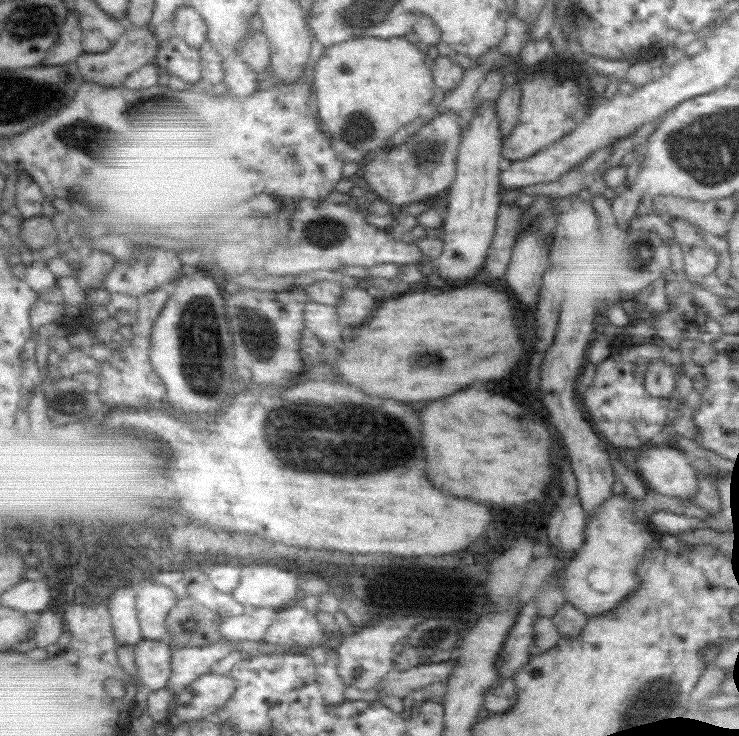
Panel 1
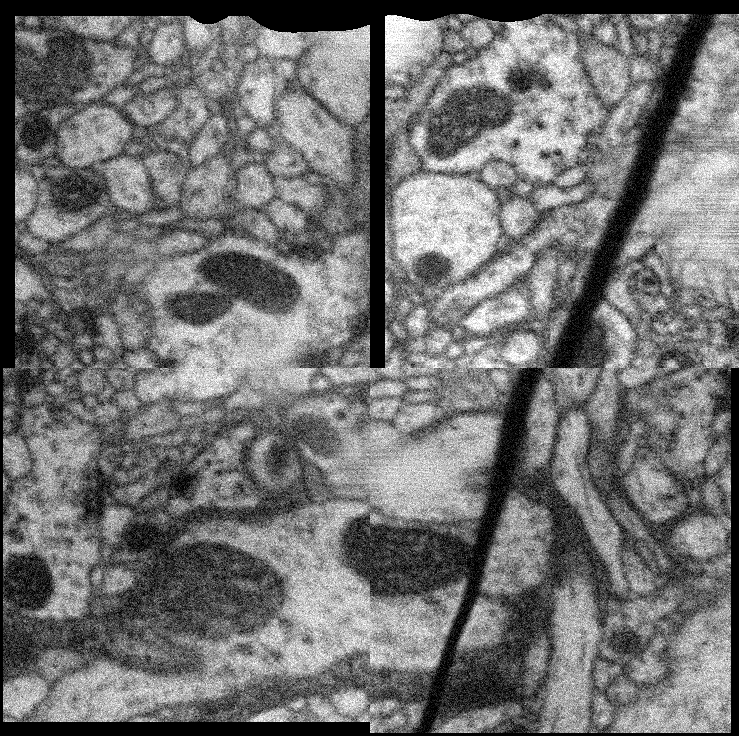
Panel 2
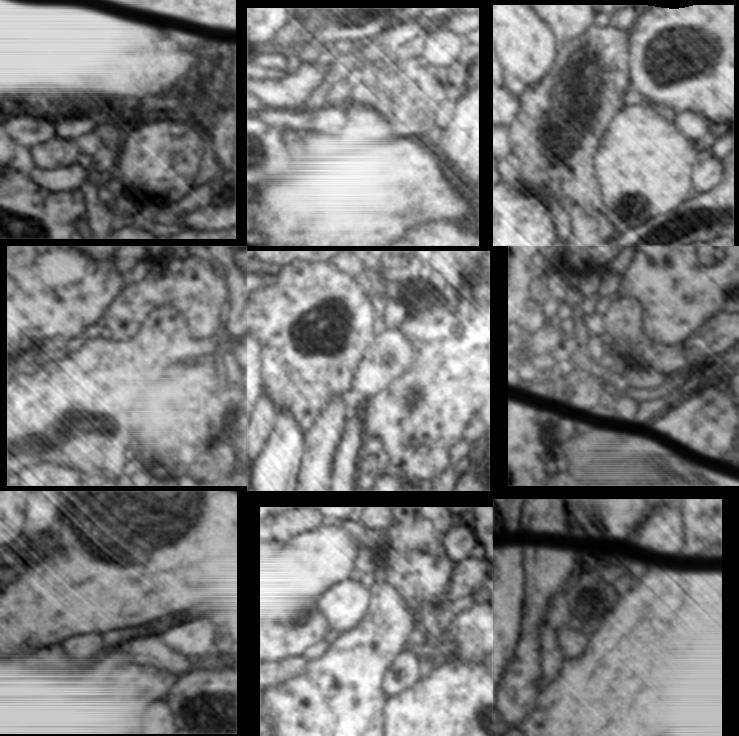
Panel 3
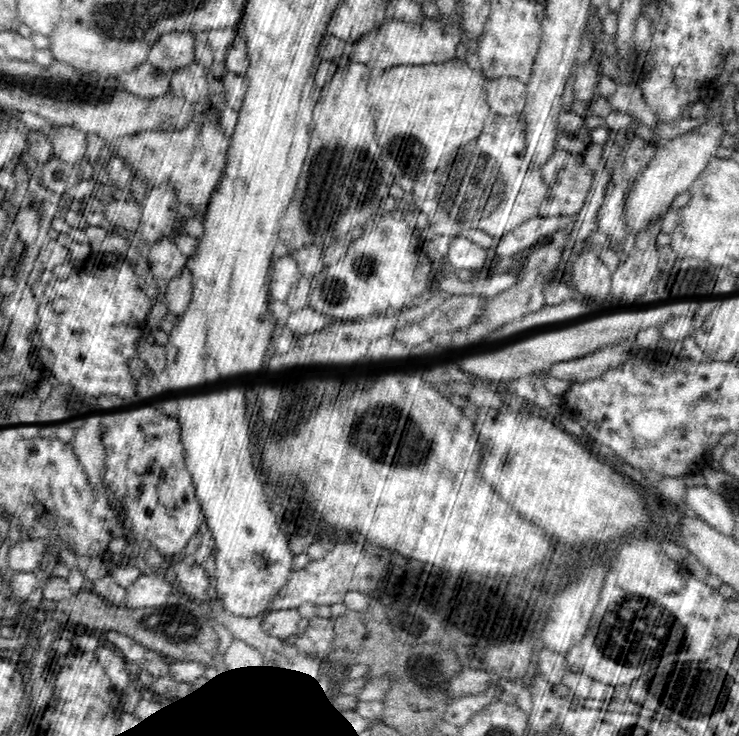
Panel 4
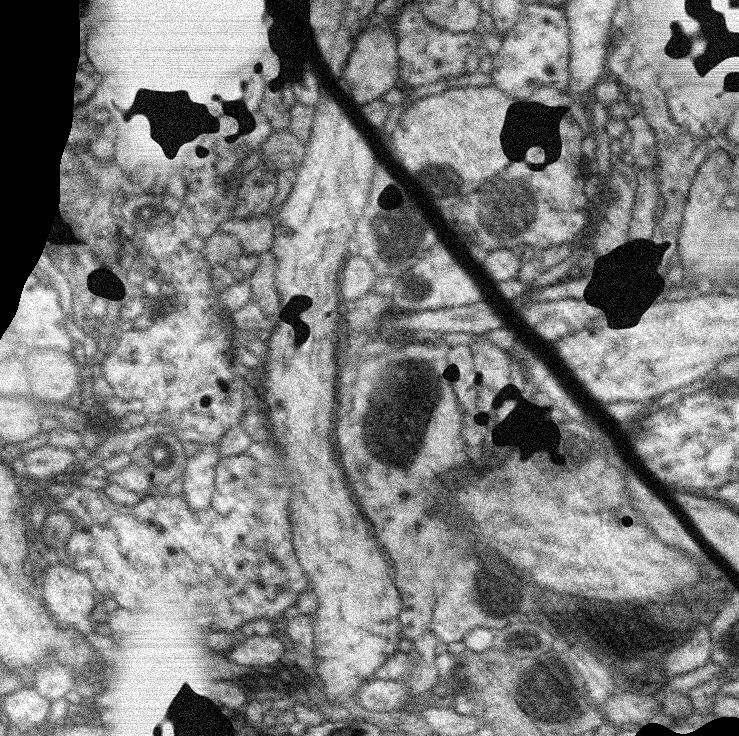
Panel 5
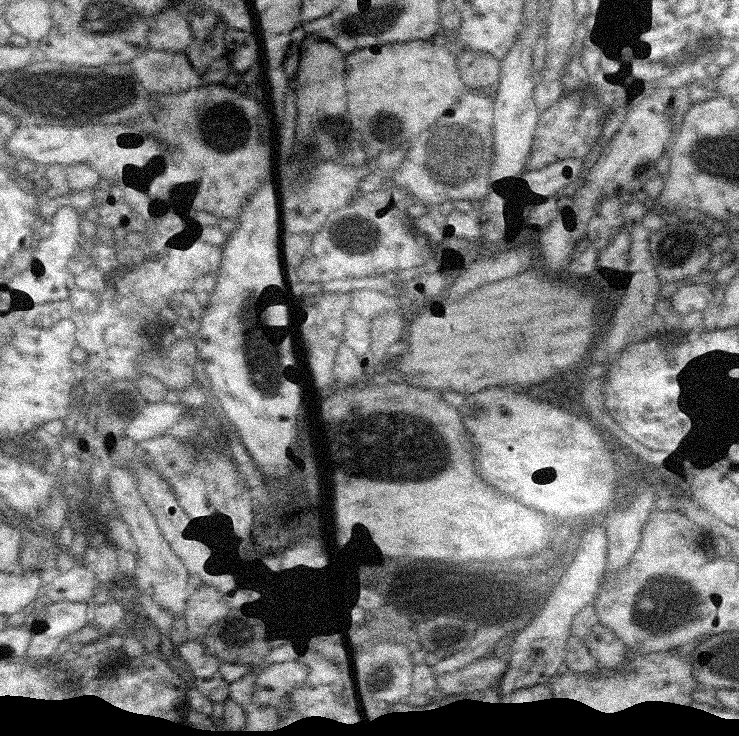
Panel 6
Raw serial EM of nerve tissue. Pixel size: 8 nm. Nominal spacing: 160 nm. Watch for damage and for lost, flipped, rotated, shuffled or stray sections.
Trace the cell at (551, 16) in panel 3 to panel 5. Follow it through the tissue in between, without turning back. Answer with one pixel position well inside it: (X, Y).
(372, 70)

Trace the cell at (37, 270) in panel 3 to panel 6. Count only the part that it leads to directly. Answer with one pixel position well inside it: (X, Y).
(372, 15)

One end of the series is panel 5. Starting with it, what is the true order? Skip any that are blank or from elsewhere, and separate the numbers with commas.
5, 4, 6, 1, 2, 3

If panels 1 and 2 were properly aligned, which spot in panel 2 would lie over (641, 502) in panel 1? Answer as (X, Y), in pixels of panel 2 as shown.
(694, 583)

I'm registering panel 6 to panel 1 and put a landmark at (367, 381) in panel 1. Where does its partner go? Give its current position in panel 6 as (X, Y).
(389, 384)

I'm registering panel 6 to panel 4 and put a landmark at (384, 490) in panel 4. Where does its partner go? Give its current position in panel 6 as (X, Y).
(403, 500)

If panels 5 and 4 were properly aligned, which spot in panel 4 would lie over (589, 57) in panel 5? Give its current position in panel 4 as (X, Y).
(564, 48)

